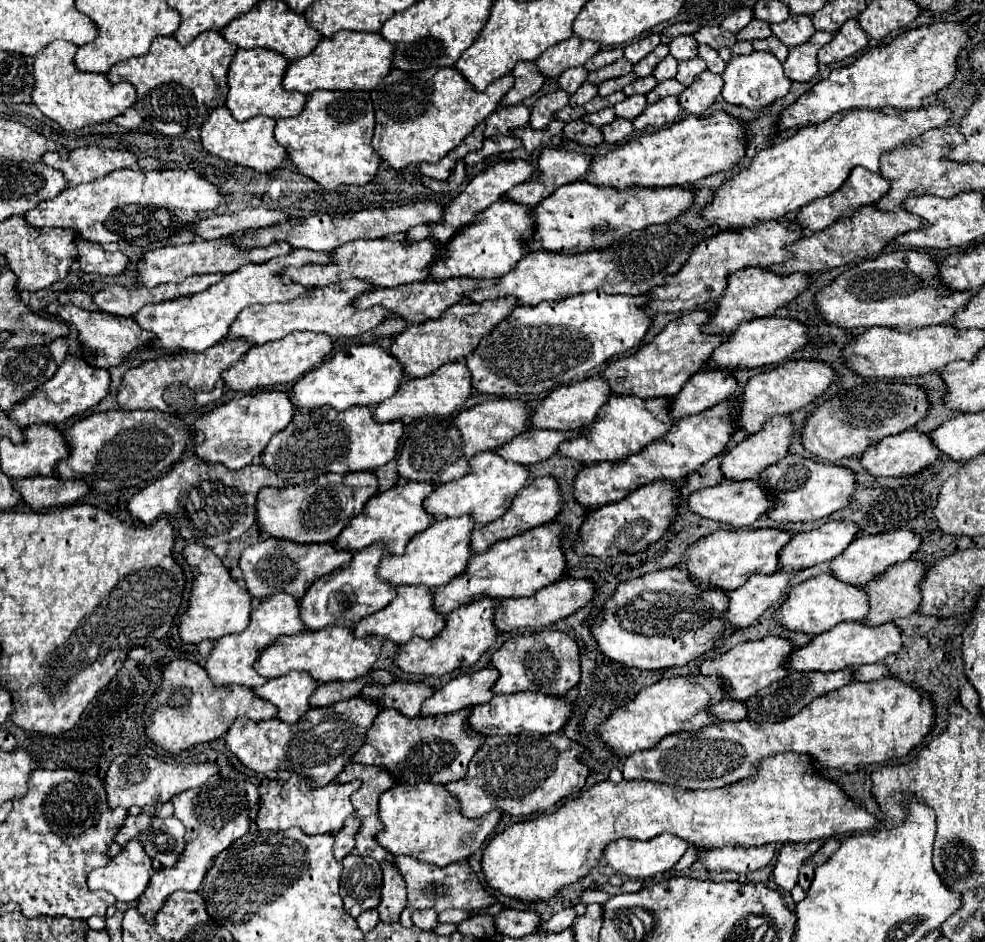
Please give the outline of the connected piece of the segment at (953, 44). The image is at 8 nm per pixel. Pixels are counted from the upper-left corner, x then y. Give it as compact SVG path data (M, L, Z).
M938 22L908 30L896 36L890 44L862 54L854 64L836 68L828 78L814 84L794 104L780 112L778 134L808 124L820 124L836 112L856 108L876 110L892 106L898 110L918 110L924 96L936 94L940 88L952 82L956 74L956 58L966 42L968 36L960 22Z

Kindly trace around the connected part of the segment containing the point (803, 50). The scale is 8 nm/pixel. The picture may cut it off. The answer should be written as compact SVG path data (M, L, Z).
M816 32L806 44L800 44L798 48L792 48L786 62L784 62L784 74L792 82L808 82L818 72L818 60L816 54L822 46L826 46L832 40L830 32Z

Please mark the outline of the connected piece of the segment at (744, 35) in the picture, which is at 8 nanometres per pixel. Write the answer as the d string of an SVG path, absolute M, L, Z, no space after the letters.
M754 18L746 28L742 28L738 34L736 34L736 38L738 40L758 40L758 38L768 38L772 34L772 30L770 30L770 26L766 24L766 22L762 22L762 20L758 20L758 18Z

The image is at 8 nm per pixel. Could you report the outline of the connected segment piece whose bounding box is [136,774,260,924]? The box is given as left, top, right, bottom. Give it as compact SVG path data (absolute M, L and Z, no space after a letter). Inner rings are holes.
M216 774L210 778L206 784L186 790L178 796L174 796L174 816L184 824L186 828L186 848L182 856L178 858L178 864L172 868L160 868L152 878L146 888L146 892L138 898L138 914L148 922L154 924L156 912L162 908L166 898L176 892L176 890L186 890L186 892L196 892L202 884L202 878L206 876L212 860L226 850L234 840L242 838L248 828L250 828L250 812L258 808L258 788L246 778L224 778Z

